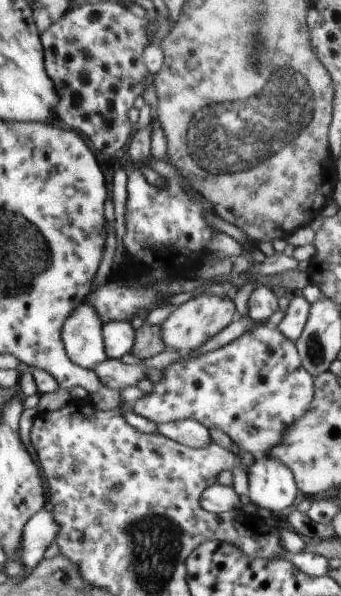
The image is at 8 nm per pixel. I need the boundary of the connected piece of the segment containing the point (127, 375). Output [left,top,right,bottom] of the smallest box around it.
[93,356,146,392]

